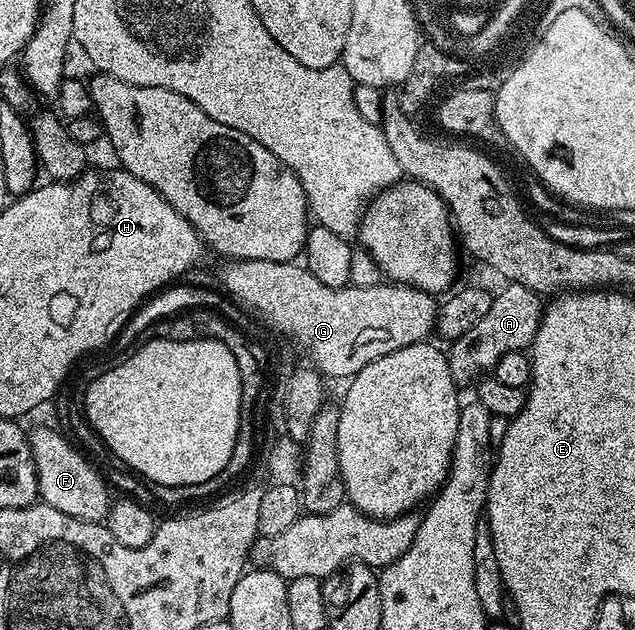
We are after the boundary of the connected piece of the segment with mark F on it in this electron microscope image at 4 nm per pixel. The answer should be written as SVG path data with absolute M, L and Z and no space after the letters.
M42 426L34 431L31 429L28 437L36 464L39 499L68 516L76 516L76 520L105 523L112 501L111 487L108 482L106 487L97 468L89 462L90 458L69 437L66 439L64 435L57 434L50 426Z

